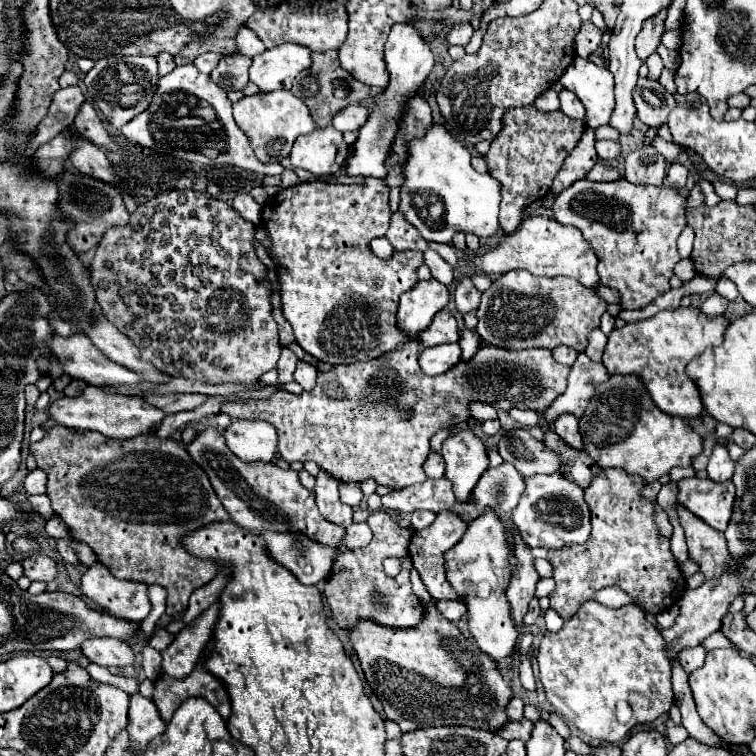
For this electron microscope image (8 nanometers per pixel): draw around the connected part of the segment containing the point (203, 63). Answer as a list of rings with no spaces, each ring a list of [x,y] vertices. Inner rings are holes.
[[[203,53],[203,55],[195,57],[193,63],[195,63],[195,67],[197,67],[199,71],[203,71],[203,73],[211,73],[213,67],[217,67],[219,59],[221,59],[221,55],[217,55],[217,53]]]

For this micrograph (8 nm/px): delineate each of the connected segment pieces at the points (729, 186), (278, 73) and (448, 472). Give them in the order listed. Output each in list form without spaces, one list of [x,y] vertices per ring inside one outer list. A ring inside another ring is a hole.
[[[715,181],[713,187],[715,187],[715,193],[717,193],[721,199],[735,199],[735,197],[737,197],[737,187],[735,187],[733,183]]]
[[[283,43],[253,57],[249,79],[263,91],[291,89],[293,79],[311,63],[311,51],[297,43]]]
[[[471,431],[449,435],[443,443],[443,459],[445,477],[451,481],[457,501],[467,503],[473,499],[477,479],[481,479],[483,471],[489,467],[489,457],[481,439]]]

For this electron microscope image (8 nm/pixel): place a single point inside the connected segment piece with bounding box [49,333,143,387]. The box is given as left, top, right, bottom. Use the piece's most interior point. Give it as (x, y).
(81, 360)

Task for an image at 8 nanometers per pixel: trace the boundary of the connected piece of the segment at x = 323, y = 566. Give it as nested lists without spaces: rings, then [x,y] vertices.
[[[265,531],[261,537],[265,539],[269,557],[289,569],[305,585],[317,585],[325,579],[333,565],[333,555],[337,555],[331,547],[313,543],[313,539],[301,535],[301,531]]]

